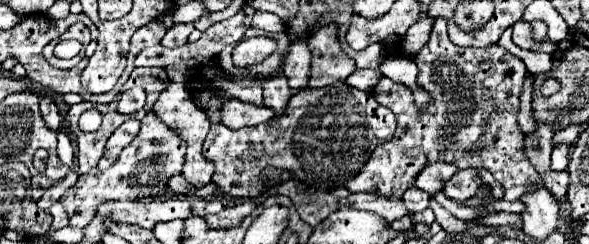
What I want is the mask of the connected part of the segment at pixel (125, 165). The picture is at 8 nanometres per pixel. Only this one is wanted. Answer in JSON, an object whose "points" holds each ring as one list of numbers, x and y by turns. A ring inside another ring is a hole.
{"points":[[150,112,140,122,138,136,122,150,116,164,112,164,104,172,92,170,88,174,82,174,78,182,70,186,66,194,58,200,68,212,70,226,84,228,94,218,98,204,104,200,136,200,144,196,162,194,168,178,182,170,184,152,186,152,186,144]]}

